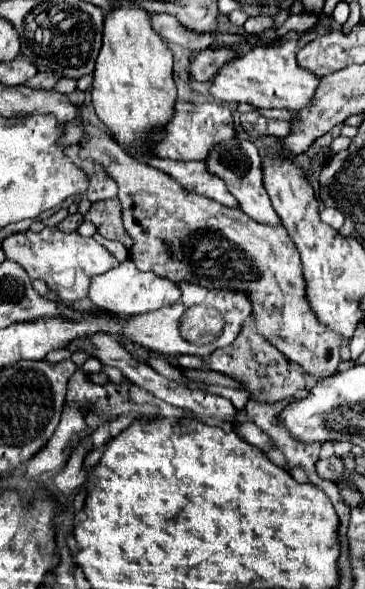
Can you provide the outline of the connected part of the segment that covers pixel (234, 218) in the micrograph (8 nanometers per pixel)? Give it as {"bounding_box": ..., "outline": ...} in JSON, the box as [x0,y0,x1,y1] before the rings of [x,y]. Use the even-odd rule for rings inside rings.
{"bounding_box":[80,123,340,381],"outline":[[[82,123],[84,137],[80,141],[80,159],[90,159],[102,165],[106,175],[118,183],[118,199],[122,205],[122,221],[126,233],[132,237],[134,245],[128,251],[130,261],[138,265],[142,271],[158,273],[158,277],[166,277],[170,281],[192,281],[212,289],[232,289],[246,291],[252,299],[256,327],[262,337],[266,337],[278,351],[286,355],[286,359],[302,365],[302,371],[314,375],[318,381],[336,373],[340,363],[340,339],[336,333],[318,323],[310,305],[304,297],[304,277],[302,263],[296,251],[296,245],[290,241],[284,227],[270,227],[250,219],[240,209],[230,209],[218,205],[208,197],[200,197],[182,189],[178,181],[170,175],[150,167],[142,157],[130,157],[124,149],[104,131],[94,125]]]}

